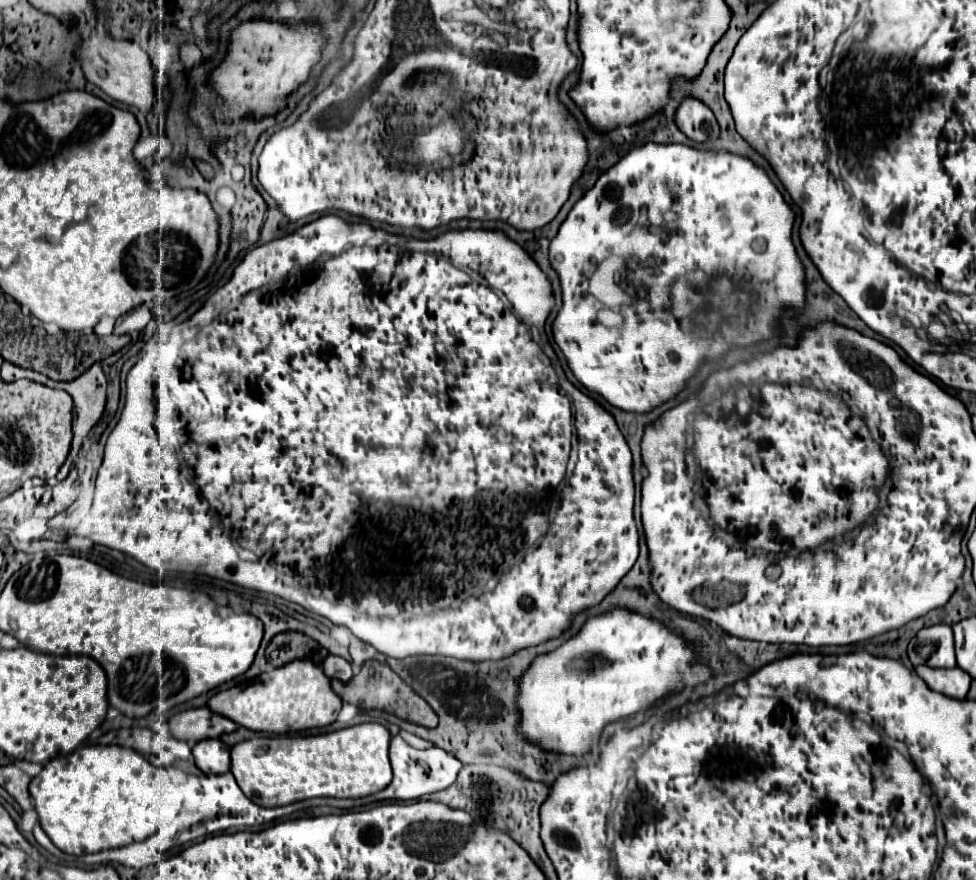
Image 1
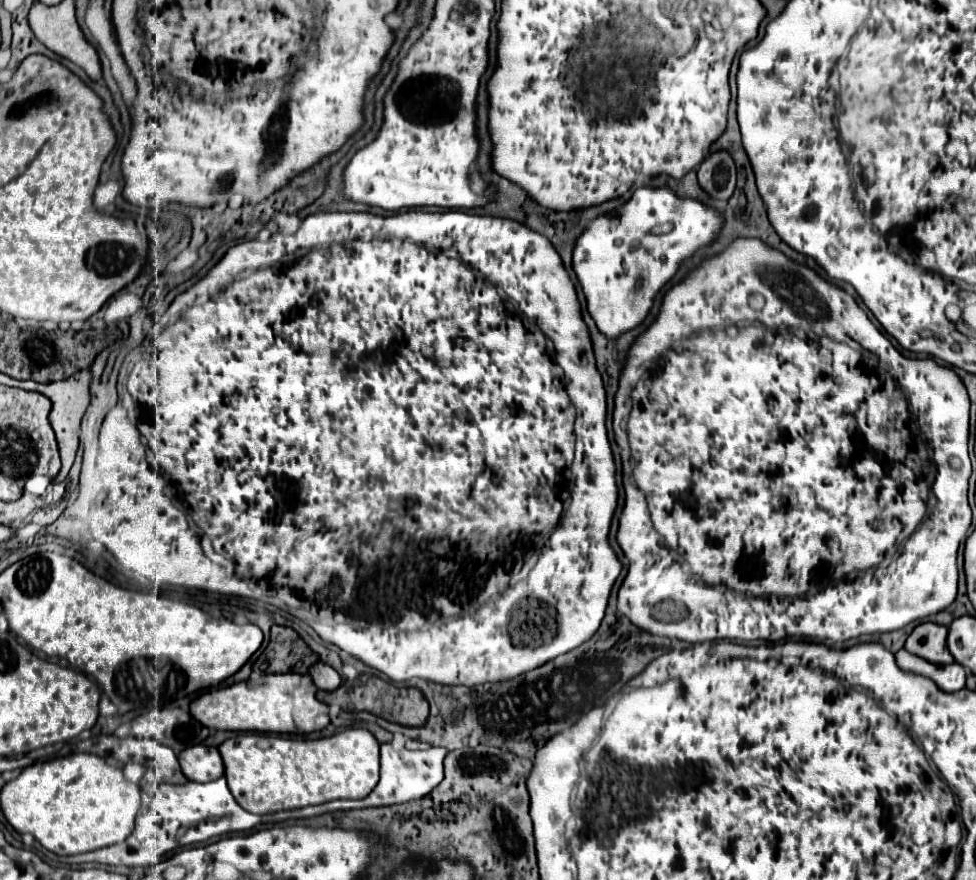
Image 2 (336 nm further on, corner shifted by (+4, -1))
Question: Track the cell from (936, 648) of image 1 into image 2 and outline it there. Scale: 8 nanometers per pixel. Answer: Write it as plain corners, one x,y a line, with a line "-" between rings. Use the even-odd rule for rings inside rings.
921,623
907,637
905,649
917,657
923,657
937,665
953,663
953,657
947,649
947,627
937,623

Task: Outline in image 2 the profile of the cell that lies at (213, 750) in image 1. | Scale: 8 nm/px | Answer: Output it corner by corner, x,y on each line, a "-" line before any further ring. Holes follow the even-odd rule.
197,745
181,751
179,765
189,781
207,783
223,777
223,761
217,747

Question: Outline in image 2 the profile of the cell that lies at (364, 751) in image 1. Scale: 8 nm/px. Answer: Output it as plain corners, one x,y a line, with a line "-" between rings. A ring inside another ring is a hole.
345,729
333,737
318,739
244,732
221,743
219,753
233,797
257,815
335,799
363,799
379,781
379,743
365,729

